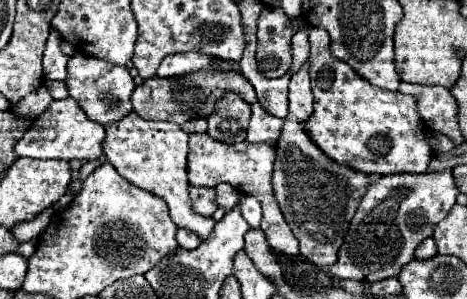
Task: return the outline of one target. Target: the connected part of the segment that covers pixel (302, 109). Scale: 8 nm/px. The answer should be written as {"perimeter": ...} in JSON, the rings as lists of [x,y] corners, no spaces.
{"perimeter":[[[304,64],[290,78],[290,108],[284,118],[282,136],[276,144],[276,162],[272,188],[274,196],[280,204],[280,210],[292,228],[294,236],[300,242],[300,254],[310,262],[328,270],[338,260],[338,250],[344,242],[350,220],[366,194],[366,186],[370,184],[370,176],[348,166],[342,166],[330,160],[308,136],[306,122],[312,116],[312,90],[308,64]]]}

